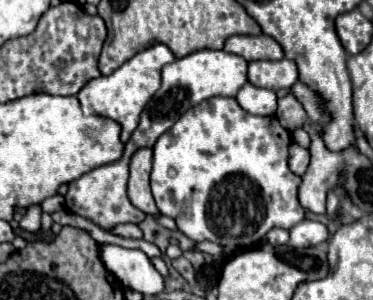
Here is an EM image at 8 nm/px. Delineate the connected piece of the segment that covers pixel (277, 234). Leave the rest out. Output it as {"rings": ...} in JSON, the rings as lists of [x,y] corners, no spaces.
{"rings":[[[274,228],[272,232],[266,234],[266,240],[272,244],[272,246],[282,246],[288,242],[288,230],[284,228]]]}

